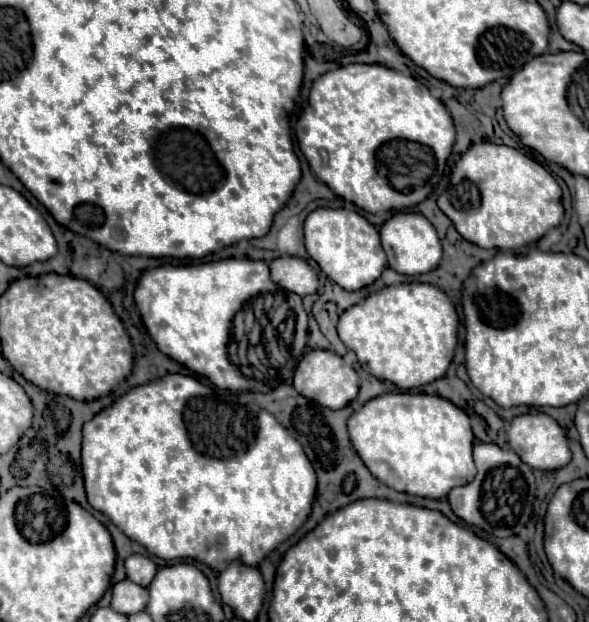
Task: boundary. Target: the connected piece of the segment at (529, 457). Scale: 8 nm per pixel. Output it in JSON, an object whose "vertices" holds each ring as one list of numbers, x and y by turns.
{"vertices":[[527,413,519,415,511,421,509,425,509,447,529,465,531,469,541,469,541,471,555,471,565,467,571,461,571,451,567,445,565,431,557,425,557,421,545,413]]}

